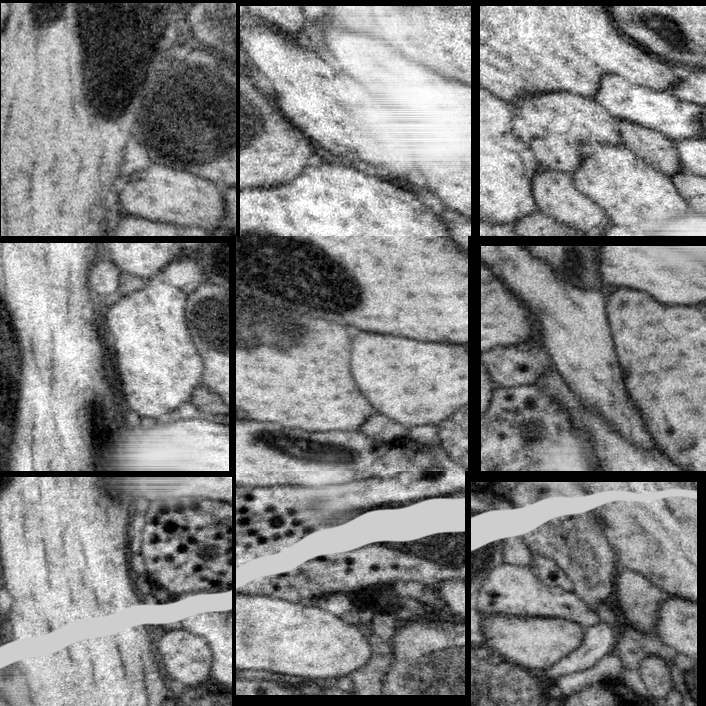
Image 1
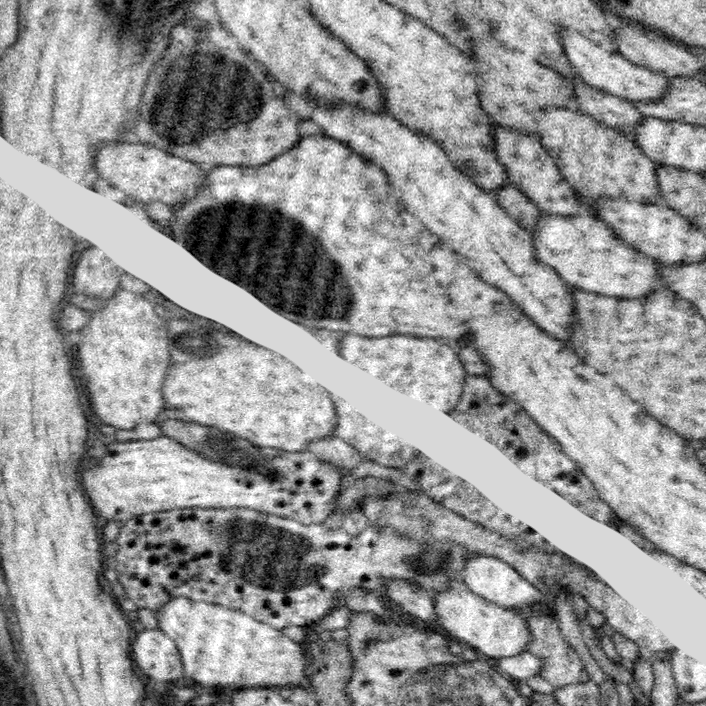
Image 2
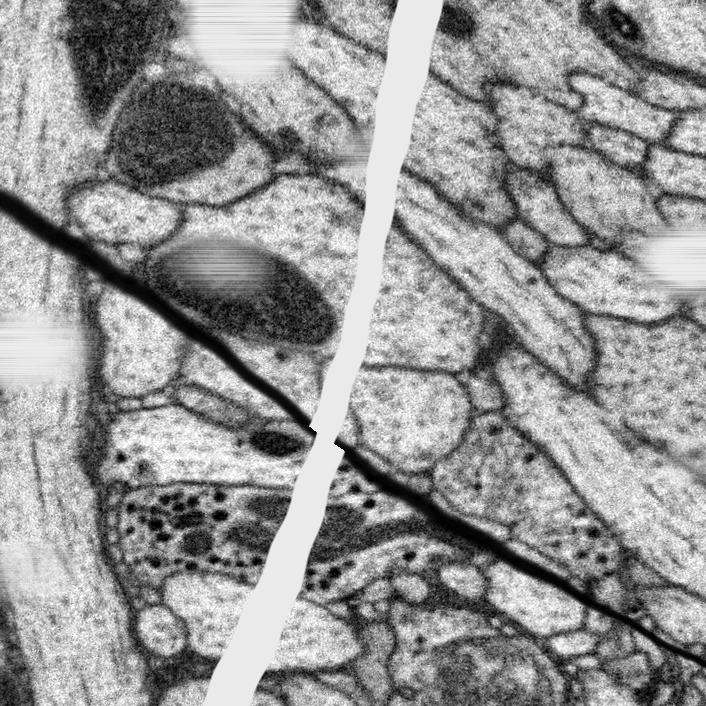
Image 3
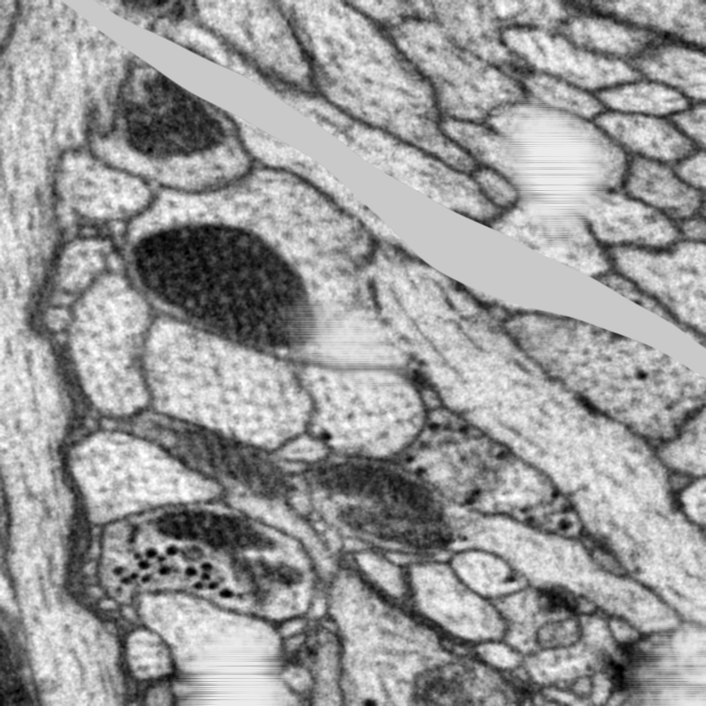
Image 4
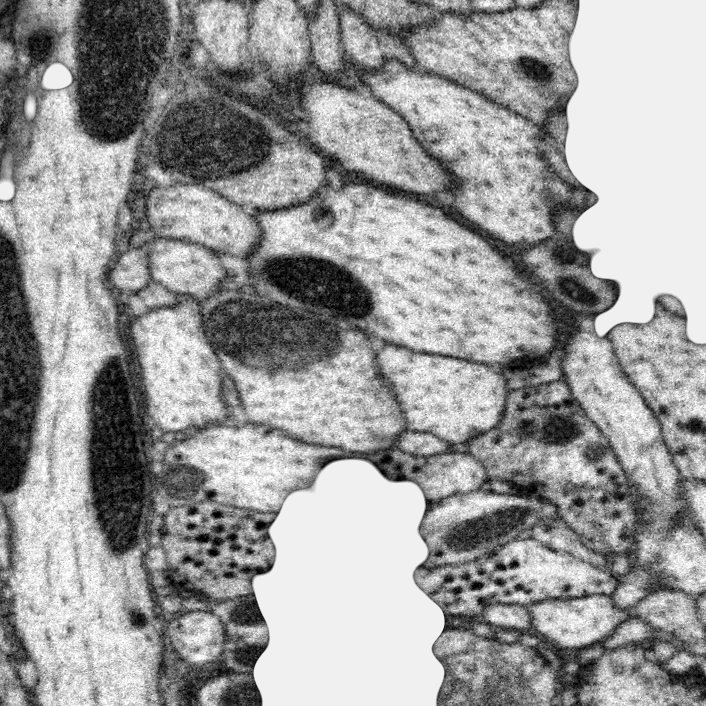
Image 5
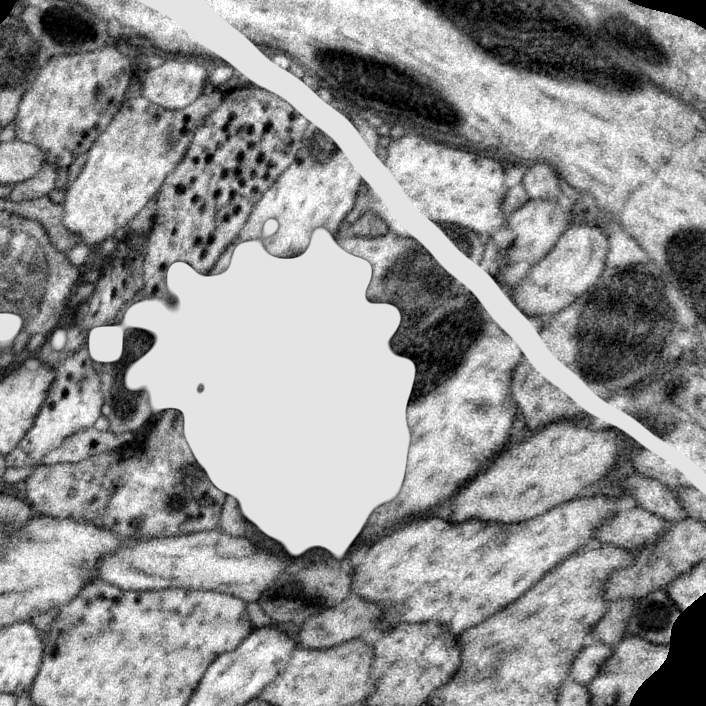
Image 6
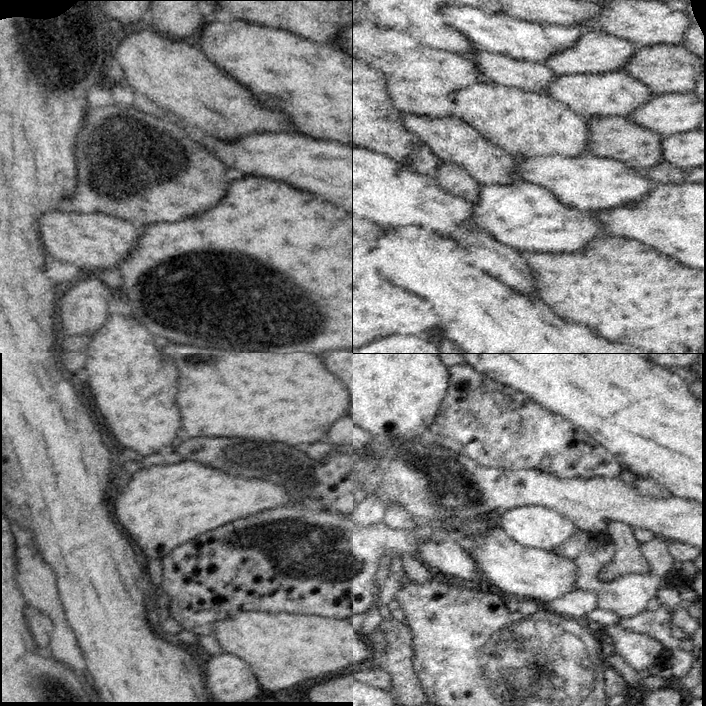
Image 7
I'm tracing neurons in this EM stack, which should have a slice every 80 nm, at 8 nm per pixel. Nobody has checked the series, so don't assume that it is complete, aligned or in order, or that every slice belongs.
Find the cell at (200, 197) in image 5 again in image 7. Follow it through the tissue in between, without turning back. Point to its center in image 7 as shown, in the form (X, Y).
(102, 241)

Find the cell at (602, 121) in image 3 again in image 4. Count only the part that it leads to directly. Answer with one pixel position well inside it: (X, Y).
(593, 71)

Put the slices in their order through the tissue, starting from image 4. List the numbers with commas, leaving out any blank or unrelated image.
4, 7, 2, 3, 1, 6, 5

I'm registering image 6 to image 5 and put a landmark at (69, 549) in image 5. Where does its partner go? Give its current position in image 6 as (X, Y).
(332, 1)

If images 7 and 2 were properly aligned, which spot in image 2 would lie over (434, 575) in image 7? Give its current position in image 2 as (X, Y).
(376, 603)

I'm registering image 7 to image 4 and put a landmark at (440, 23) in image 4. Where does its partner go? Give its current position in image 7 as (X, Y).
(361, 14)

